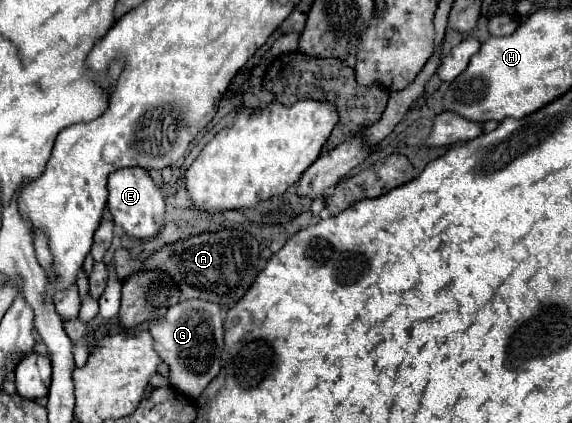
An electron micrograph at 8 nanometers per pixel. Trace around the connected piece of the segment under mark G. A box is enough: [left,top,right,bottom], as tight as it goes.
[149,299,223,401]

